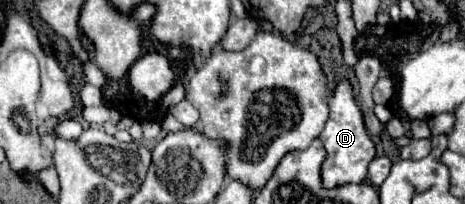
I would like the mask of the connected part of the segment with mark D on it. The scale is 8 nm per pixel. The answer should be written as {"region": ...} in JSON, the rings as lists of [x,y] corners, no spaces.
{"region":[[[343,80],[335,88],[335,92],[331,92],[329,108],[331,108],[329,120],[319,136],[319,140],[327,150],[327,160],[323,162],[323,170],[321,170],[323,186],[333,188],[339,184],[361,184],[367,178],[369,162],[375,158],[375,144],[367,134],[367,128],[363,124],[363,114],[359,110],[357,100],[353,98],[351,84],[347,80]]]}

